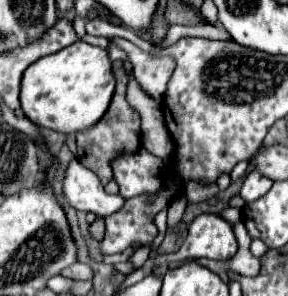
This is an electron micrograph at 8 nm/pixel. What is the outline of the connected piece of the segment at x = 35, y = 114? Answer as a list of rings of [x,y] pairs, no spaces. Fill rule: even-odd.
[[[77,40],[71,48],[63,48],[63,52],[55,52],[55,56],[45,56],[25,70],[21,82],[21,108],[27,118],[41,128],[75,134],[91,128],[103,118],[113,92],[115,78],[107,52]]]

